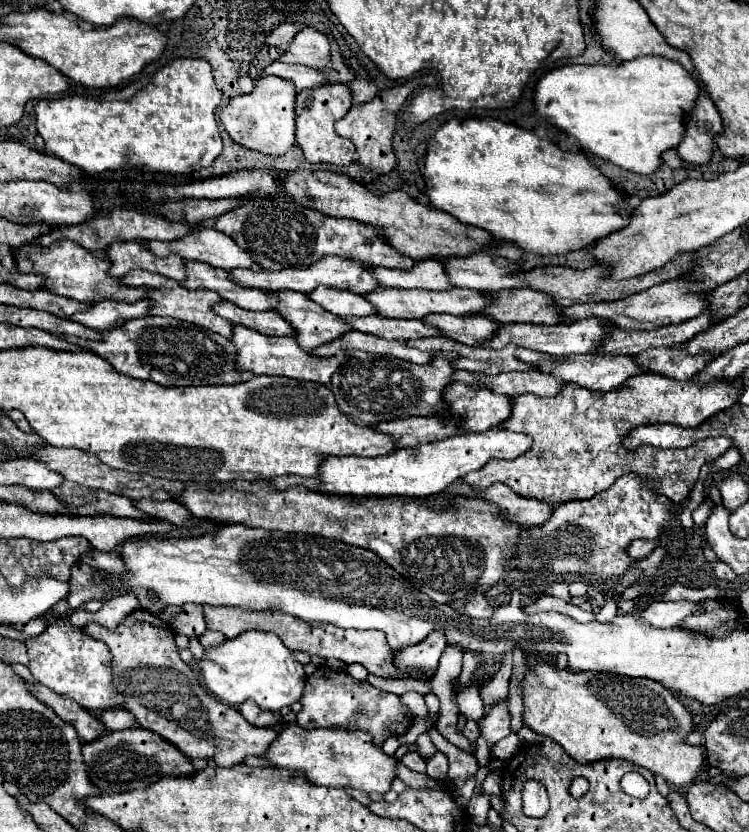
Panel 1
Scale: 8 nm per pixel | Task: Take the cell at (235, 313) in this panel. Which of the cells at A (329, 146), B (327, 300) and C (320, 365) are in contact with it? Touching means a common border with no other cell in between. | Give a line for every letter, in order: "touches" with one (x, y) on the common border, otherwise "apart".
A: apart
B: apart
C: touches (263, 333)

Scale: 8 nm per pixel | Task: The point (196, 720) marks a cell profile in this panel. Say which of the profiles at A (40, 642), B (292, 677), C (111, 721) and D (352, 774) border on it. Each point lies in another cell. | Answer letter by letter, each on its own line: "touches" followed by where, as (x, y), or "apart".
A: touches (110, 663)
B: touches (211, 693)
C: touches (131, 714)
D: touches (270, 742)

